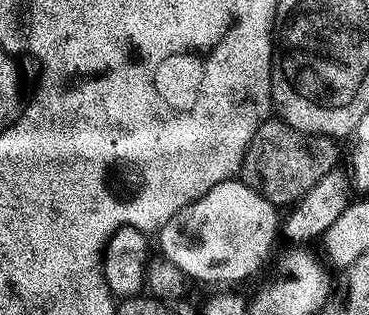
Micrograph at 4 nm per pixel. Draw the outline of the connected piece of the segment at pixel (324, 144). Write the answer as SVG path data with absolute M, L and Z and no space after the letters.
M268 119L261 127L257 127L243 156L238 176L271 205L291 207L309 191L313 191L321 179L336 172L339 145L340 142L334 137L302 133L281 119Z

